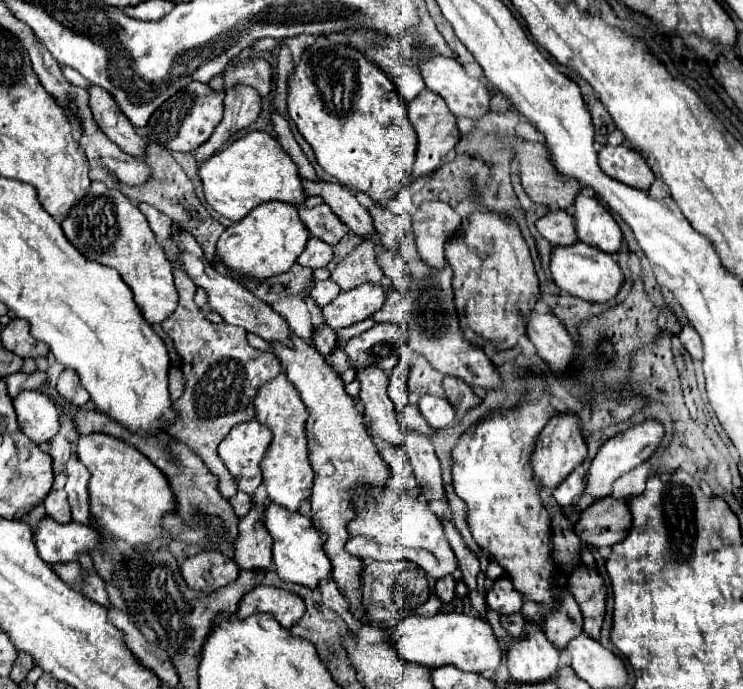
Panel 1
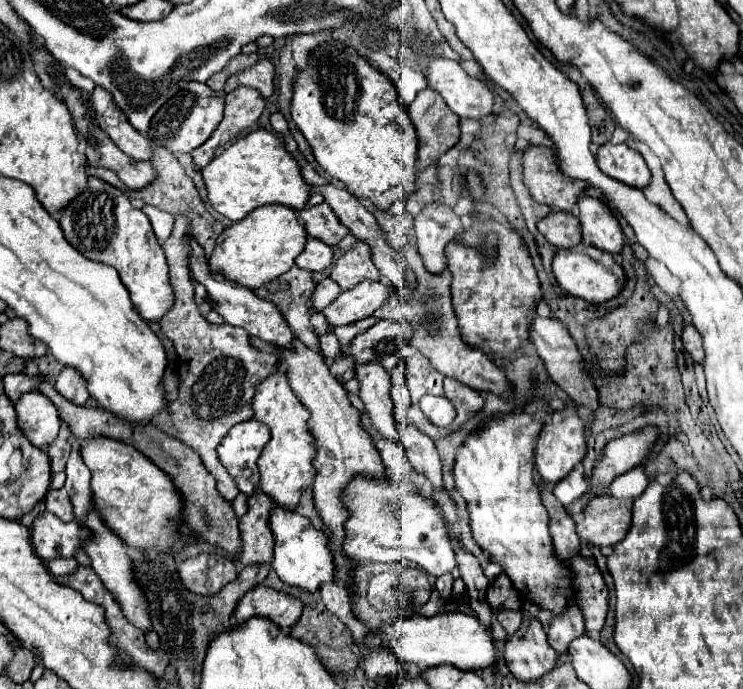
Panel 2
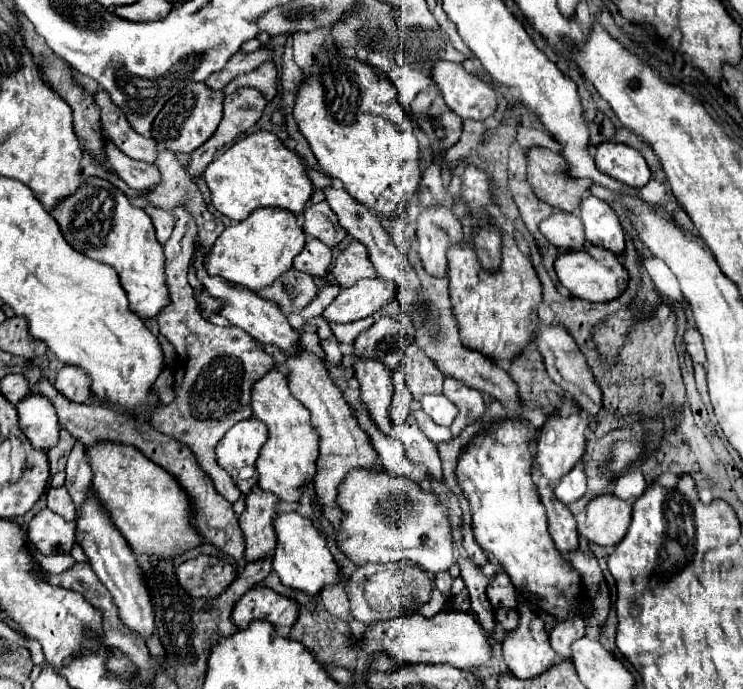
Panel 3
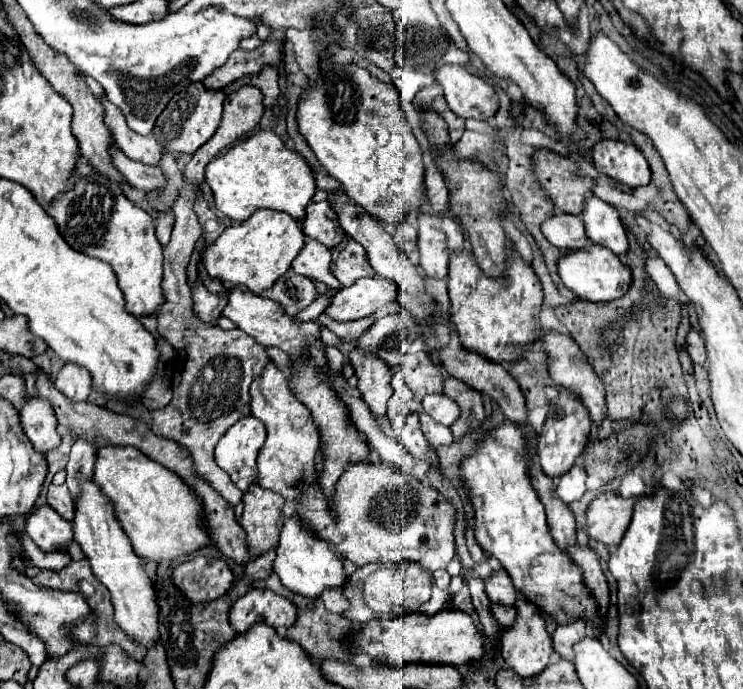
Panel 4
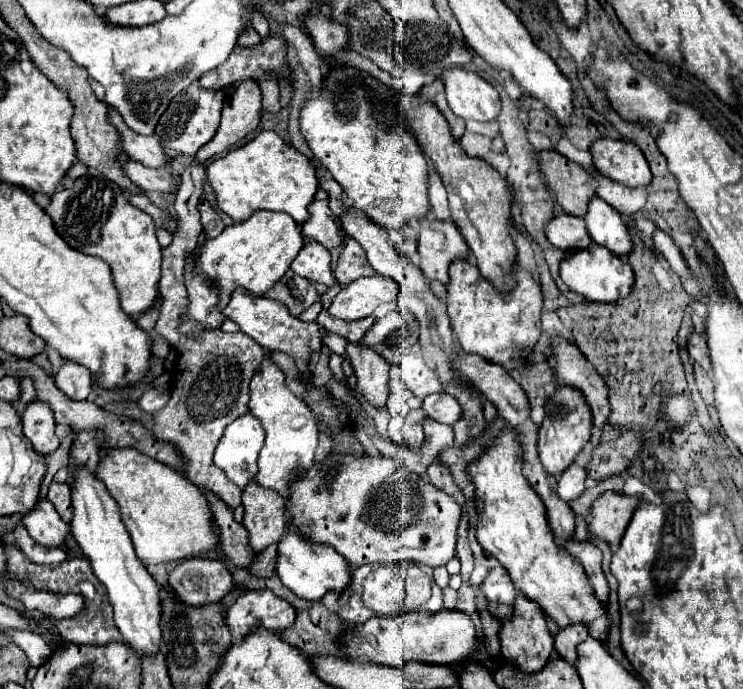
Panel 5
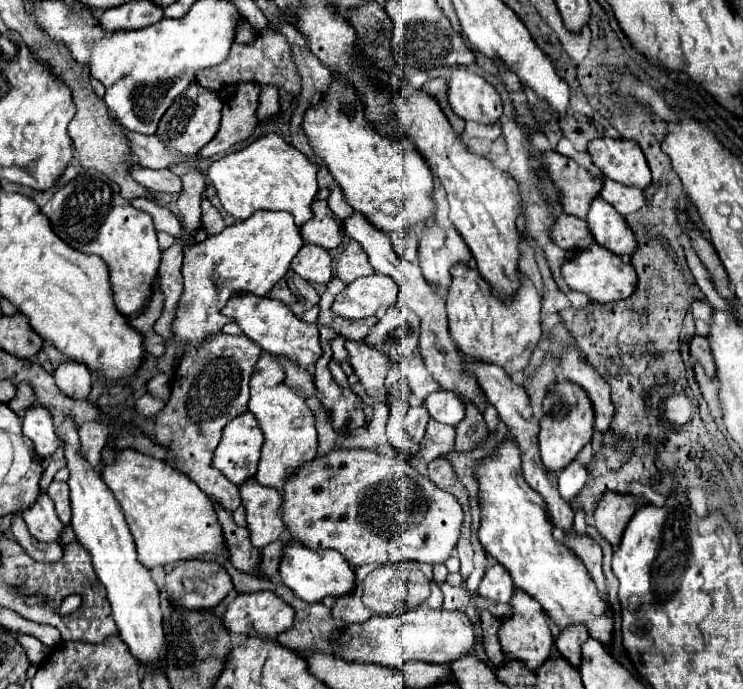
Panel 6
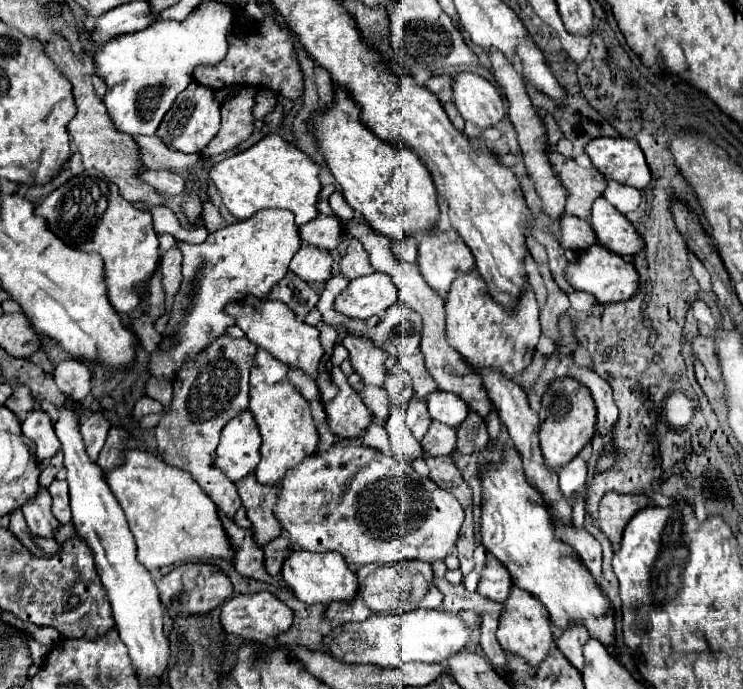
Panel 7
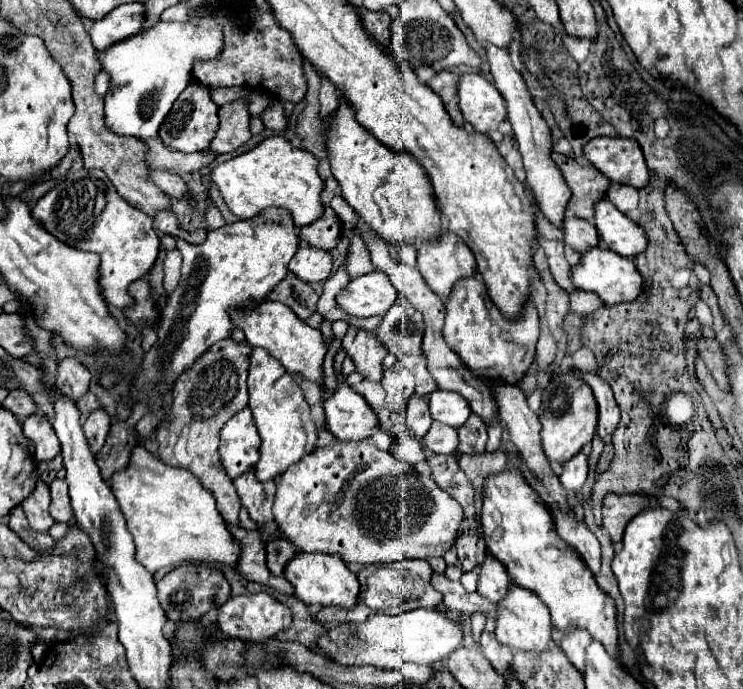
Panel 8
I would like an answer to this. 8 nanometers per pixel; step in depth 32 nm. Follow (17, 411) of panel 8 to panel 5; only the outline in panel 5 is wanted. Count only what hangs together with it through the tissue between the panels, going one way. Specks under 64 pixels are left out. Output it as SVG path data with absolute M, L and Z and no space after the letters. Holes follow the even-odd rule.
M22 378L22 398L20 404L14 404L14 408L20 408L22 404L28 404L36 398L36 390L34 390L34 382L32 378Z

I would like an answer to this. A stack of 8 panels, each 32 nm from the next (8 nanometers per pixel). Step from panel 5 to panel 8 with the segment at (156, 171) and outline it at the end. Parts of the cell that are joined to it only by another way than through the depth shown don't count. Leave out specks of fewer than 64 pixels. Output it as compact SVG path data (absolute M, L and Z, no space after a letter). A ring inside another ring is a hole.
M152 170L148 174L148 180L152 180L164 194L172 196L172 198L188 198L188 188L186 182L172 172L156 172Z

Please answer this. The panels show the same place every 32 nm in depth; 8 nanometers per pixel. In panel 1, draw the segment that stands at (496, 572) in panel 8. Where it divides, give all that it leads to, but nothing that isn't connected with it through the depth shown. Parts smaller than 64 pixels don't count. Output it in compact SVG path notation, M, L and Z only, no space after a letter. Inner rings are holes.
M498 578L486 594L486 604L498 614L516 614L522 610L522 594L512 586L510 578Z

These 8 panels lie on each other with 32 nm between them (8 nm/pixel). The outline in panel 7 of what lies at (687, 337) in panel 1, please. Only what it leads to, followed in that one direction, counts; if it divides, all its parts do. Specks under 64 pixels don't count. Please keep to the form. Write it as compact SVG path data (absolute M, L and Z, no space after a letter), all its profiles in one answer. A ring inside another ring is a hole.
M698 336L694 338L692 342L692 352L694 352L694 358L698 358L708 376L718 384L722 386L722 380L720 380L720 368L718 368L718 360L716 360L716 352L714 352L714 338L704 338L704 336Z

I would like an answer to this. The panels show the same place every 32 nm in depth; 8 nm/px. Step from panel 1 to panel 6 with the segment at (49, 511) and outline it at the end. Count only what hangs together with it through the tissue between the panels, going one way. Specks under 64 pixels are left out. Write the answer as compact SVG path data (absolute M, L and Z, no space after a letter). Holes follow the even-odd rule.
M52 482L48 488L48 496L52 498L54 506L56 506L56 514L64 524L70 524L70 490L66 482Z

